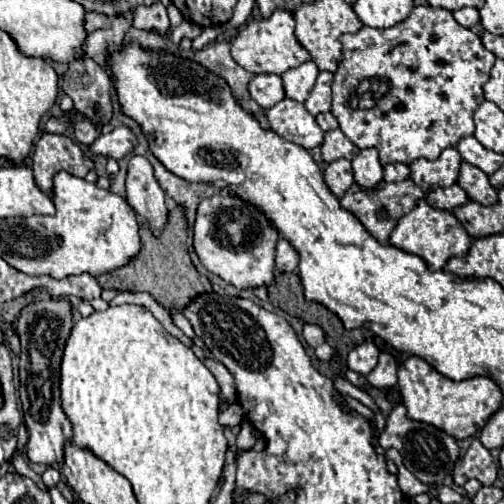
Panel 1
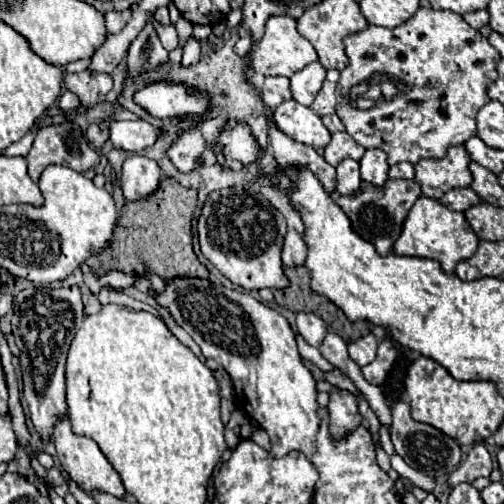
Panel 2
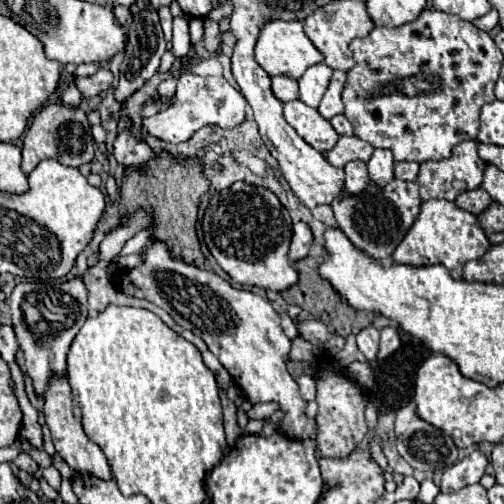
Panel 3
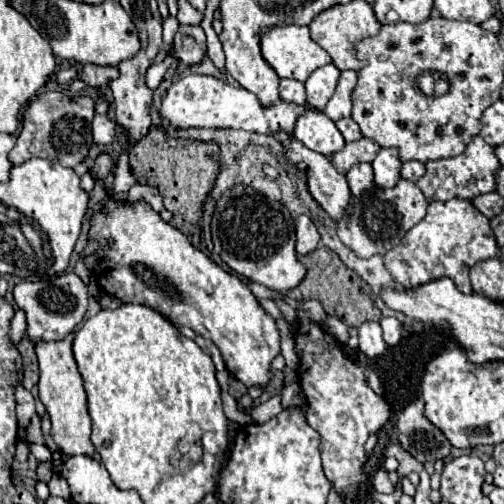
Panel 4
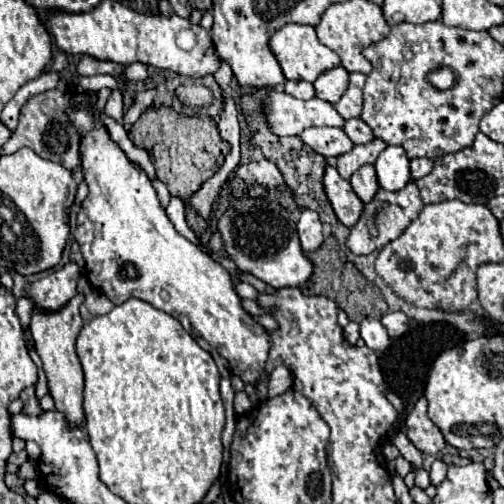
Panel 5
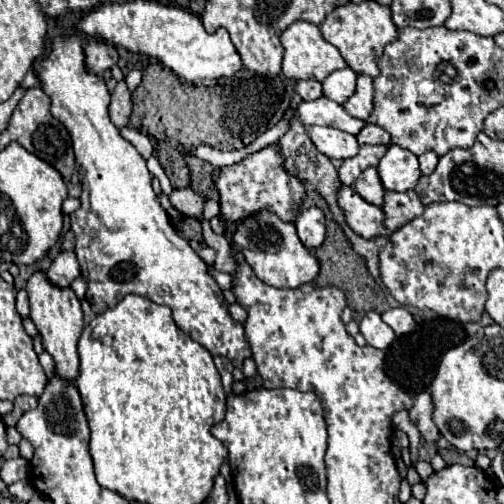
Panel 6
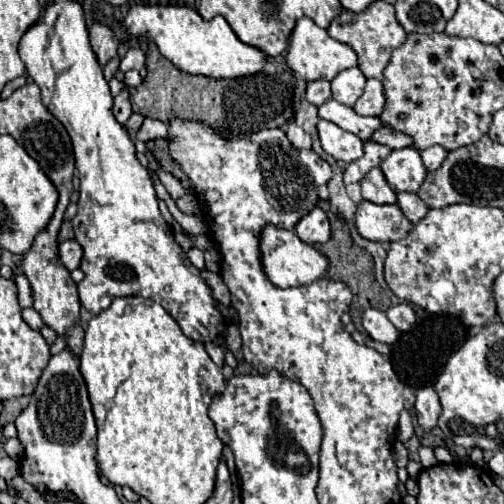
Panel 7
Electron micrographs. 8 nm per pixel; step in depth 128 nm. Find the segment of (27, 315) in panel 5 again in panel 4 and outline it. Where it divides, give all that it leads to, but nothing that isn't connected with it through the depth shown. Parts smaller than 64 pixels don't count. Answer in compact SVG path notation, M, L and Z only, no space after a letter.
M16 310L14 318L12 318L12 324L10 324L10 340L12 340L14 346L22 340L24 330L26 330L26 316L24 316L22 310Z

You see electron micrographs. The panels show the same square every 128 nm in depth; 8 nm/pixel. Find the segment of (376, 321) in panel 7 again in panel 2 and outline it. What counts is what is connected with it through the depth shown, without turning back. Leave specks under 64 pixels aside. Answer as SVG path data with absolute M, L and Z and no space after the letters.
M366 334L366 336L358 338L356 342L352 342L348 346L348 352L350 352L350 358L358 366L364 366L364 364L370 364L376 358L376 348L378 348L376 336L374 334Z

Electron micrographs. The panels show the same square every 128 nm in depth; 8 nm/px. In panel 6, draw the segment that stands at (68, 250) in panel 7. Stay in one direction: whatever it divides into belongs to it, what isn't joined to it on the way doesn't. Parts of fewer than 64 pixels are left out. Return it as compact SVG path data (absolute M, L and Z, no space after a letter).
M62 252L46 272L46 278L50 280L50 284L58 288L70 288L72 280L76 280L78 276L80 276L80 266L74 252Z

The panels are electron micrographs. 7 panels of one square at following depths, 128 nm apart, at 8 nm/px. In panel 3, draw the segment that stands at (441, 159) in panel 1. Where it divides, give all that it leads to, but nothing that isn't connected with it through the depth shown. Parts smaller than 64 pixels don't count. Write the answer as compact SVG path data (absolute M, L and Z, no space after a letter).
M466 140L456 144L456 148L452 150L452 156L446 160L438 160L438 162L422 162L420 164L420 172L418 172L418 184L420 184L420 196L422 200L432 200L432 198L440 198L440 200L454 200L460 192L464 190L474 190L480 186L482 182L482 174L484 174L484 162L478 158L476 152L476 142L474 140Z

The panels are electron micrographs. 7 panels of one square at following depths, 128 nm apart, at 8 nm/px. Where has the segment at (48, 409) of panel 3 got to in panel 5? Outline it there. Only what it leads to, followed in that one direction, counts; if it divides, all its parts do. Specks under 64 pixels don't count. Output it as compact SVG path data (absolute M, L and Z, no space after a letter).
M77 294L74 300L70 300L60 312L54 314L44 314L40 310L34 310L32 314L32 322L30 322L30 332L34 338L34 348L44 364L44 372L48 378L48 392L54 398L56 410L64 414L64 418L76 426L82 428L84 426L84 374L82 374L82 366L80 360L76 356L74 350L74 342L76 336L83 327L83 320L78 314L78 306L84 302L84 296Z

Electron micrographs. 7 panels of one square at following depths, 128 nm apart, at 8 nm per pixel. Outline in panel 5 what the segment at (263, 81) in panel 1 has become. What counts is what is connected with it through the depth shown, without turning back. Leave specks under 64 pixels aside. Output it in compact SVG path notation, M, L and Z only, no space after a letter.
M296 80L296 82L286 82L284 86L284 92L294 96L294 98L302 98L302 100L308 100L314 96L314 86L310 82L302 82L302 80Z

